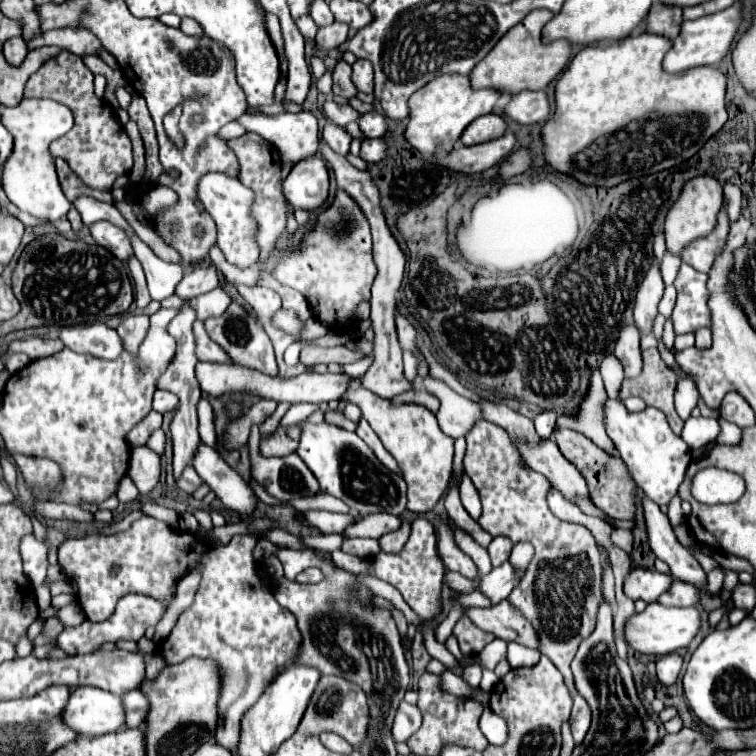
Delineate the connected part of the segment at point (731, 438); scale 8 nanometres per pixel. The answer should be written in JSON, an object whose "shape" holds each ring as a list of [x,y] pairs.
{"shape":[[[718,418],[718,422],[720,422],[720,434],[718,434],[716,442],[718,442],[718,444],[730,444],[730,446],[732,446],[732,444],[738,444],[742,430],[736,428],[736,424],[726,422],[724,418]]]}

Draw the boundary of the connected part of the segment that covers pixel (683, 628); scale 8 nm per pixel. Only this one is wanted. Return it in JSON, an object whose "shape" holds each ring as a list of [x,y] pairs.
{"shape":[[[648,604],[644,612],[632,614],[624,624],[624,640],[630,648],[634,648],[640,654],[654,654],[664,656],[670,652],[676,652],[680,648],[686,648],[690,640],[696,636],[700,628],[700,612],[698,608],[668,608],[660,604]]]}

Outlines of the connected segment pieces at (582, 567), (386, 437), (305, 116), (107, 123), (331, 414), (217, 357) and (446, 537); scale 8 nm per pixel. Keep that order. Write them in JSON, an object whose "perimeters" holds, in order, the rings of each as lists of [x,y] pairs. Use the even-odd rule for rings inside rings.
{"perimeters":[[[[482,420],[466,434],[466,444],[464,470],[472,478],[484,508],[478,524],[492,536],[506,536],[514,544],[528,540],[536,550],[522,582],[508,600],[512,600],[512,604],[532,622],[540,634],[542,654],[546,654],[564,676],[564,684],[574,702],[570,730],[574,742],[580,744],[588,732],[590,708],[574,688],[570,662],[584,636],[588,636],[596,624],[596,608],[602,596],[600,550],[588,528],[564,522],[550,512],[546,504],[546,492],[550,490],[548,480],[538,472],[520,466],[520,452],[512,446],[504,428]]],[[[348,380],[348,388],[342,394],[344,402],[356,404],[362,410],[362,418],[368,420],[372,430],[382,440],[384,448],[400,464],[402,476],[408,484],[408,504],[406,508],[418,516],[434,510],[438,500],[444,496],[446,486],[452,476],[452,458],[454,458],[454,438],[446,436],[436,416],[420,404],[392,404],[392,400],[380,398],[378,394],[360,386],[360,380]],[[408,422],[408,424],[406,424]]],[[[310,112],[280,116],[242,114],[236,122],[242,124],[246,132],[256,132],[272,142],[288,164],[296,164],[318,152],[318,122]]],[[[62,50],[58,56],[50,58],[38,72],[34,72],[24,88],[26,98],[52,98],[68,106],[74,114],[74,126],[64,136],[52,142],[50,152],[56,158],[68,162],[72,172],[92,190],[110,192],[116,178],[132,170],[132,144],[122,124],[116,120],[114,112],[98,100],[94,94],[94,74],[86,68],[80,56]]],[[[337,410],[326,412],[325,421],[348,431],[355,431],[358,426],[358,422],[353,422],[347,419],[343,412],[339,412]]],[[[196,320],[192,324],[192,332],[194,332],[194,338],[196,338],[196,356],[198,356],[198,360],[204,360],[204,362],[232,362],[232,360],[228,360],[224,350],[208,338],[208,334],[204,332],[204,322]]],[[[446,520],[438,522],[436,526],[438,526],[438,530],[440,530],[438,550],[440,550],[440,556],[442,556],[444,564],[446,564],[446,568],[452,570],[452,572],[462,574],[462,576],[468,578],[468,580],[476,580],[476,578],[478,578],[478,568],[476,568],[476,564],[472,562],[470,556],[466,556],[460,548],[456,548],[456,544],[454,544],[454,540],[452,540],[452,532],[450,532]]]]}

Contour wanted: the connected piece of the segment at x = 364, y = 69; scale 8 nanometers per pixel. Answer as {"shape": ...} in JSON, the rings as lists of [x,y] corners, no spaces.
{"shape":[[[356,60],[352,64],[352,82],[354,82],[358,92],[372,94],[372,90],[374,90],[374,72],[372,72],[372,64],[368,64],[368,60]]]}

